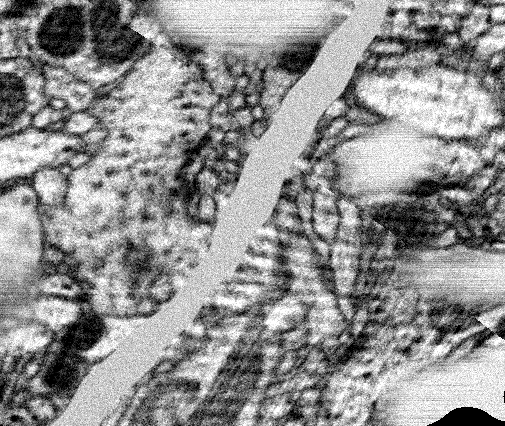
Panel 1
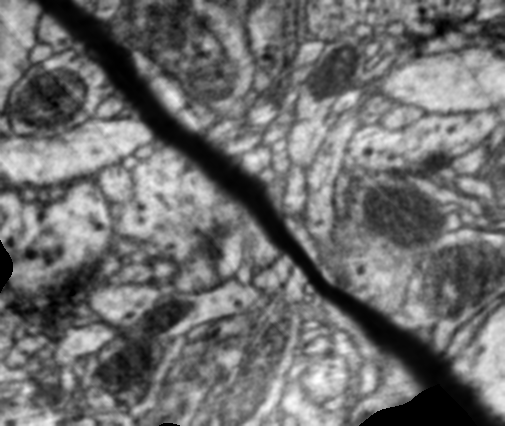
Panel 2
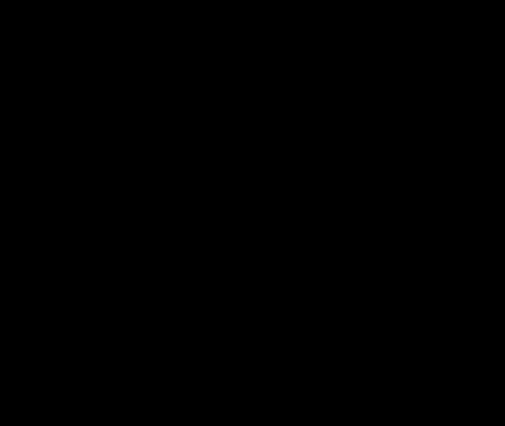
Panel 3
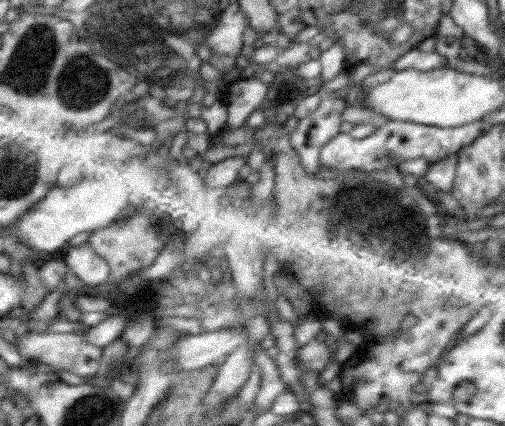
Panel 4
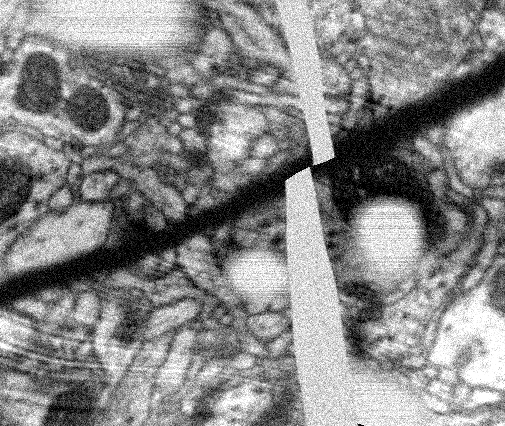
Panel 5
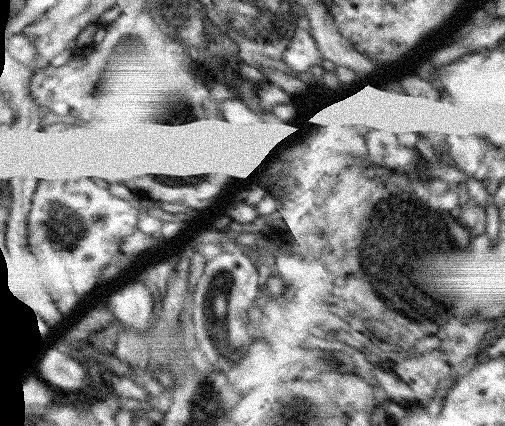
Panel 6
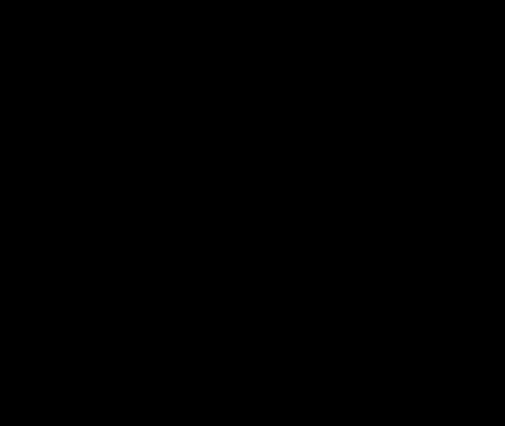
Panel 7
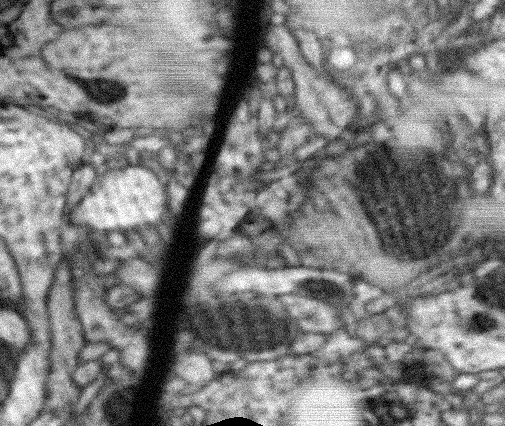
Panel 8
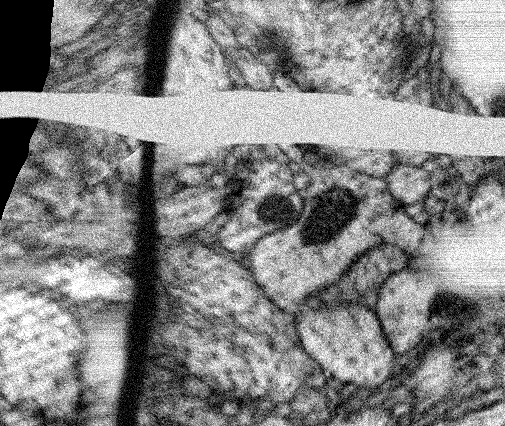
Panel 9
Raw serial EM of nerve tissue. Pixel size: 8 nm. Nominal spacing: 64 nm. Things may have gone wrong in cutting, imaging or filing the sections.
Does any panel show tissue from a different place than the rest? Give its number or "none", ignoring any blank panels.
9

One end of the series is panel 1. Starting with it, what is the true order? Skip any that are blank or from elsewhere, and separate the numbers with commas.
1, 2, 4, 5, 6, 8

